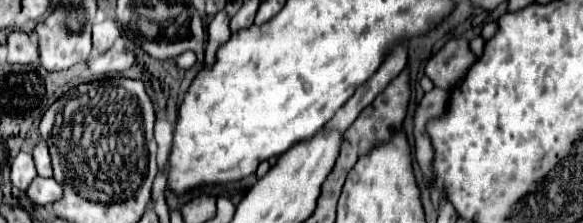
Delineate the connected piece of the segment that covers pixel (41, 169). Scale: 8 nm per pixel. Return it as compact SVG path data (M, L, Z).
M40 140L36 144L32 156L34 156L34 164L38 168L38 176L50 178L52 176L52 160L50 160L50 152L48 152L48 144L44 140Z

